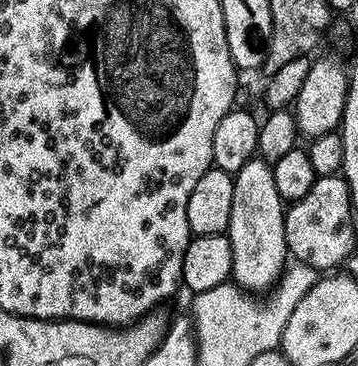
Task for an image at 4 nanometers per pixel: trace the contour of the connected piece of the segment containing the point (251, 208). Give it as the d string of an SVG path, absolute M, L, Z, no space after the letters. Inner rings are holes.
M245 172L233 174L232 215L228 230L232 243L232 281L247 291L266 291L282 276L288 261L284 235L286 209L280 191L276 191L274 176L246 176Z

